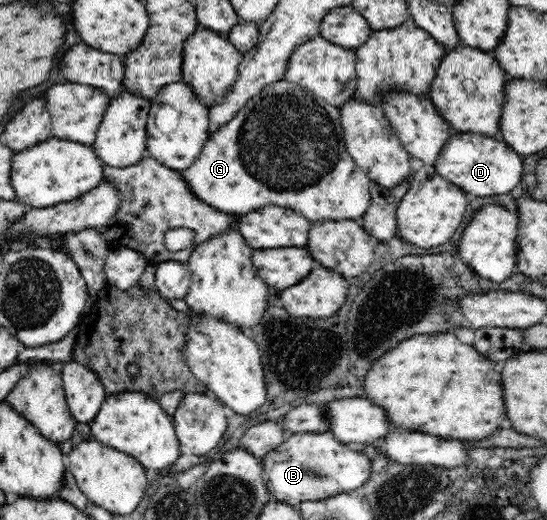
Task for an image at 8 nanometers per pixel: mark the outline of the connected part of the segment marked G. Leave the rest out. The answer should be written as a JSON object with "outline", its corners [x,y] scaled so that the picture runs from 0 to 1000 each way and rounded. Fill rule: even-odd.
{"outline":[[[523,152],[510,154],[483,167],[475,181],[470,181],[450,196],[444,210],[437,212],[422,233],[417,233],[413,240],[400,242],[400,248],[393,256],[388,256],[386,263],[373,275],[369,292],[366,300],[358,304],[358,312],[353,312],[351,319],[342,327],[333,329],[333,337],[336,337],[336,348],[340,348],[349,367],[355,369],[358,381],[419,415],[424,415],[424,412],[442,415],[442,412],[453,412],[453,408],[461,408],[461,404],[483,400],[483,396],[490,396],[490,392],[505,392],[505,396],[534,400],[534,404],[556,412],[556,415],[559,415],[563,423],[570,423],[570,427],[585,427],[585,423],[649,421],[669,412],[669,404],[675,398],[673,392],[678,388],[676,354],[680,348],[673,344],[665,327],[660,327],[651,317],[647,306],[633,288],[620,206],[600,200],[594,192],[563,177],[548,163]]]}

